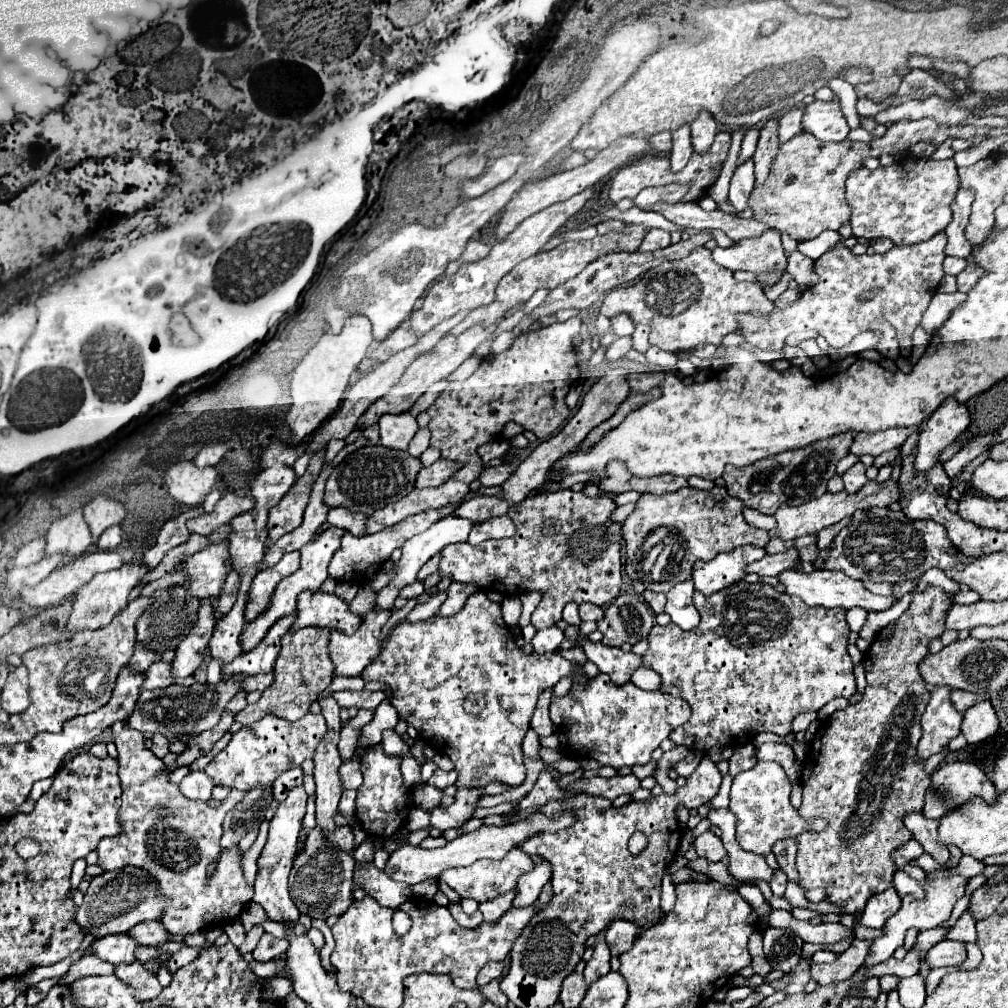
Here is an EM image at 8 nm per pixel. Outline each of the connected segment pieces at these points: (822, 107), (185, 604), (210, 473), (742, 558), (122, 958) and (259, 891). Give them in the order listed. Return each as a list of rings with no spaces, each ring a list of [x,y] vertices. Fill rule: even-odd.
[[[837,96],[831,103],[809,103],[803,113],[803,131],[821,141],[842,141],[850,131]]]
[[[175,585],[169,589],[155,591],[149,599],[153,601],[153,605],[141,613],[135,625],[137,643],[151,649],[155,655],[163,655],[167,649],[175,649],[181,643],[181,637],[185,637],[185,633],[193,629],[193,625],[197,623],[197,609],[201,607],[201,603],[197,597],[189,593],[185,585]]]
[[[181,461],[167,471],[165,481],[171,497],[175,497],[179,503],[185,503],[187,507],[199,507],[215,489],[217,471],[213,467],[197,469],[189,461]]]
[[[745,545],[729,553],[719,553],[711,561],[697,561],[695,571],[693,571],[695,589],[699,589],[703,595],[721,591],[729,587],[731,583],[745,579],[749,563],[763,559],[765,555],[767,555],[765,547]]]
[[[113,933],[113,935],[105,935],[93,947],[95,947],[95,953],[103,961],[109,961],[113,965],[133,963],[135,961],[135,951],[139,949],[139,941],[129,933]]]
[[[303,787],[291,789],[289,797],[277,807],[275,817],[269,823],[269,839],[267,839],[265,849],[261,851],[261,857],[257,859],[259,869],[257,869],[257,879],[255,879],[253,901],[257,901],[265,909],[265,913],[271,921],[297,921],[301,915],[289,897],[287,877],[289,877],[289,869],[293,865],[293,859],[297,855],[297,835],[301,831],[305,805],[307,805],[305,789]]]

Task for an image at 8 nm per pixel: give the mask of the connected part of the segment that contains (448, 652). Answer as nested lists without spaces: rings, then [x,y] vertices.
[[[477,591],[471,595],[471,609],[461,609],[457,617],[431,617],[419,623],[403,621],[401,625],[397,625],[391,637],[385,641],[377,661],[373,661],[361,673],[361,677],[365,681],[381,681],[389,685],[393,693],[391,705],[399,711],[399,715],[419,731],[419,737],[425,741],[427,747],[435,749],[435,753],[447,755],[453,761],[459,773],[457,787],[461,791],[457,803],[455,807],[437,807],[431,811],[431,827],[447,831],[453,827],[461,827],[465,825],[465,821],[471,819],[471,813],[475,809],[475,795],[479,793],[467,791],[469,787],[481,787],[495,779],[513,787],[525,781],[521,741],[529,731],[529,721],[533,717],[537,699],[559,679],[575,679],[575,671],[579,671],[577,681],[587,683],[589,677],[583,667],[567,661],[557,651],[545,655],[527,655],[521,647],[517,647],[501,617],[499,603],[493,603],[483,591]]]

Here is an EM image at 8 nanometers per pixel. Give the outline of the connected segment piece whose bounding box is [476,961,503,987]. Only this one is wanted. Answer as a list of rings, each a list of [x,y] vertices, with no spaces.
[[[495,961],[487,963],[487,965],[479,971],[479,975],[477,975],[477,985],[479,985],[479,987],[487,985],[491,979],[497,979],[497,977],[501,975],[501,971],[503,971],[503,965],[501,965],[501,963],[495,963]]]

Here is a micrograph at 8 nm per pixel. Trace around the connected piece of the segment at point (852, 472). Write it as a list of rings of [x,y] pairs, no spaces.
[[[855,463],[849,471],[843,473],[843,481],[845,481],[845,491],[847,493],[857,493],[869,481],[865,471],[867,471],[867,467],[863,463]]]

